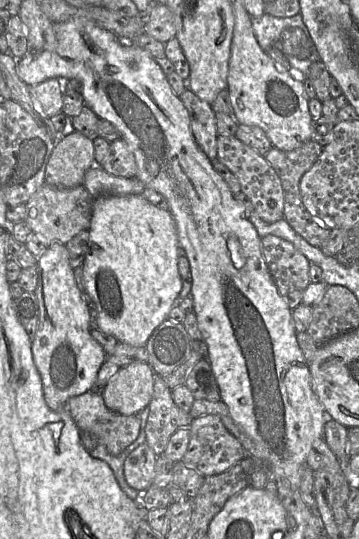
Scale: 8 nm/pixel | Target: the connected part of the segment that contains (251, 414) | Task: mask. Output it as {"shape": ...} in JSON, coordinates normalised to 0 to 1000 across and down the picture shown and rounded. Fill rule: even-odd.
{"shape":[[[212,33],[170,43],[153,43],[148,45],[148,58],[156,71],[153,91],[117,95],[81,93],[50,111],[45,130],[50,143],[78,160],[103,158],[142,145],[162,145],[173,152],[198,147],[214,148],[226,158],[223,173],[231,178],[237,195],[256,202],[279,221],[304,224],[326,239],[337,258],[354,265],[368,280],[382,304],[376,330],[390,334],[404,345],[446,358],[462,369],[468,388],[490,416],[499,458],[515,466],[529,490],[535,534],[526,549],[538,555],[538,577],[549,588],[554,612],[579,644],[577,668],[585,672],[588,683],[602,699],[616,740],[635,753],[649,779],[674,792],[699,813],[708,824],[708,848],[727,857],[735,857],[763,883],[783,883],[802,889],[813,905],[836,905],[838,870],[855,865],[855,850],[869,826],[883,814],[903,813],[903,790],[908,787],[903,763],[908,761],[872,724],[864,673],[850,666],[827,635],[827,616],[816,603],[813,575],[777,545],[738,488],[727,462],[727,442],[710,421],[694,406],[685,404],[677,384],[652,369],[632,341],[596,315],[588,297],[582,297],[577,288],[546,265],[535,247],[532,224],[521,202],[499,178],[487,176],[454,130],[415,96],[373,82],[370,74],[334,74],[312,59],[265,46],[259,41],[234,33]],[[641,440],[655,440],[669,453],[669,464],[680,479],[680,492],[671,497],[657,497],[643,481],[632,455],[632,447]]]}

